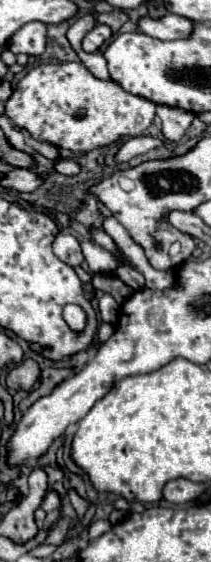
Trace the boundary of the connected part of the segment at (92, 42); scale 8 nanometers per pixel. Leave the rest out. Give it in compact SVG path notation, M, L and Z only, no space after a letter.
M96 24L88 34L86 38L82 40L82 48L86 52L98 52L110 38L112 38L112 28L106 26L106 24Z

